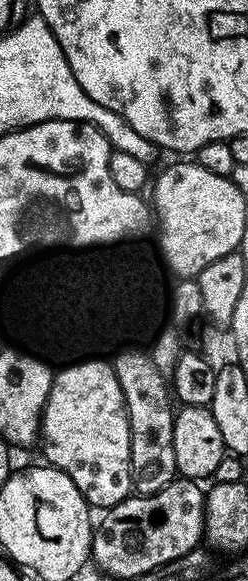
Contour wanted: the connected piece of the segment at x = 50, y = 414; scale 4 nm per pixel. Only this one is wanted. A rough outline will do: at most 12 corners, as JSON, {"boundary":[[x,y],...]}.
{"boundary":[[110,363],[54,373],[41,445],[92,509],[132,495]]}

